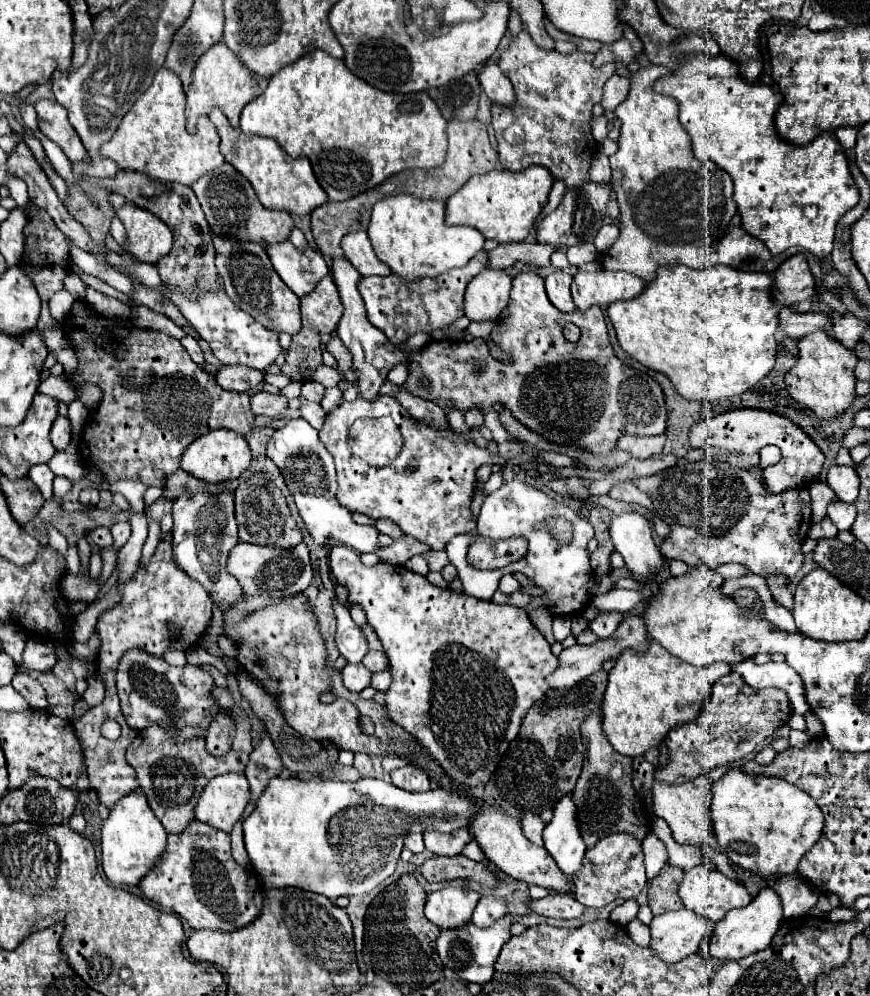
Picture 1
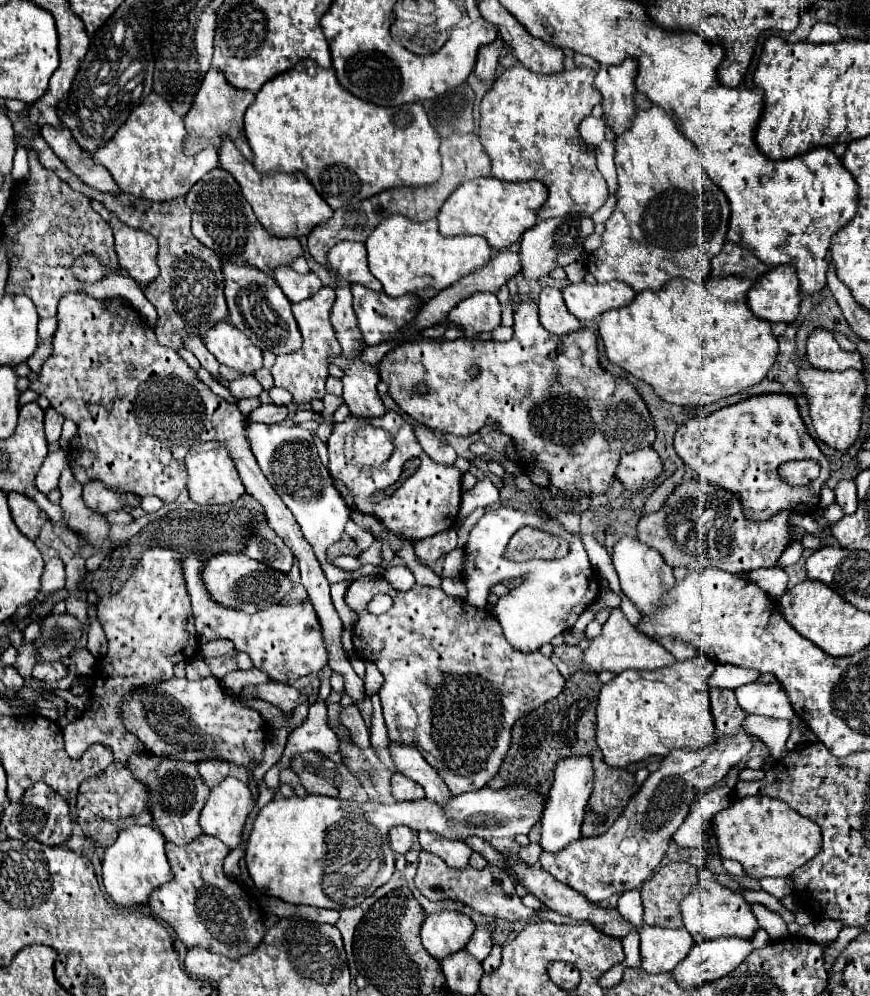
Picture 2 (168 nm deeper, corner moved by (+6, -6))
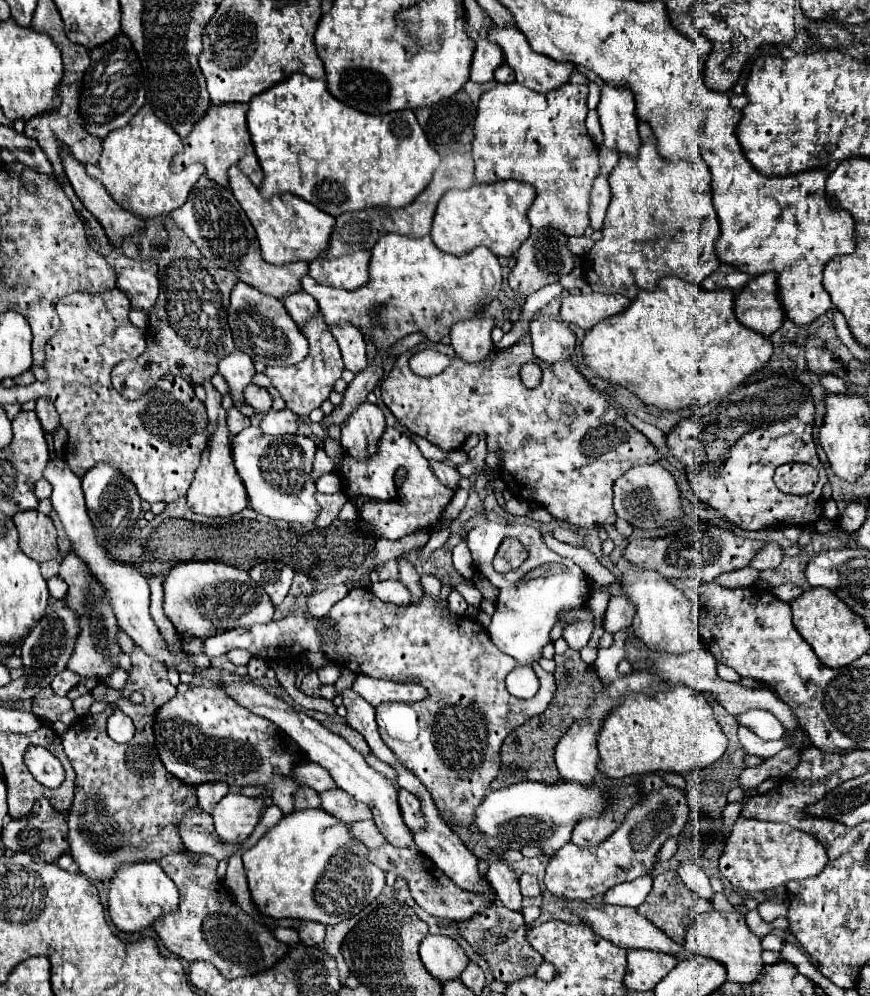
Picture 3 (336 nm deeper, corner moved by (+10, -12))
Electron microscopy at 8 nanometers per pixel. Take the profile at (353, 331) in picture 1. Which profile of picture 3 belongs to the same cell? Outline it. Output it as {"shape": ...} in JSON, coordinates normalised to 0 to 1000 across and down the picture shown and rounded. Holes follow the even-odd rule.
{"shape":[[[418,403],[400,417],[393,429],[391,445],[395,453],[407,459],[425,459],[441,431],[444,431],[444,425],[441,425],[439,411],[434,411],[434,407],[430,405]]]}

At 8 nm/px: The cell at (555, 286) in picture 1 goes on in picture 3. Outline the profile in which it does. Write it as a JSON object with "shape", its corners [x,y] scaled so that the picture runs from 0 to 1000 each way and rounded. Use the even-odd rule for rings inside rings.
{"shape":[[[616,314],[609,322],[614,356],[628,364],[655,358],[662,350],[662,336],[653,324],[639,322],[630,314]]]}

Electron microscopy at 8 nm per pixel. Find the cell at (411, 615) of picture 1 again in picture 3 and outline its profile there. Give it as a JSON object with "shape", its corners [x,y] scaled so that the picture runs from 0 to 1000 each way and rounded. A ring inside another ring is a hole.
{"shape":[[[407,589],[400,597],[389,603],[377,619],[389,632],[389,648],[384,648],[384,664],[391,670],[398,670],[407,676],[430,678],[432,682],[446,684],[480,684],[492,692],[492,702],[480,706],[439,706],[432,710],[432,726],[437,732],[439,744],[453,754],[453,758],[490,788],[503,812],[513,812],[513,816],[522,816],[531,828],[543,826],[545,812],[559,800],[566,782],[575,774],[575,748],[582,738],[595,728],[605,726],[609,720],[621,718],[630,712],[639,686],[637,678],[625,674],[618,666],[614,666],[614,674],[621,680],[621,694],[611,702],[595,702],[584,698],[579,682],[593,668],[593,664],[577,656],[554,626],[545,621],[536,621],[522,617],[513,607],[503,601],[487,597],[480,605],[471,607],[453,607],[441,605],[425,595],[425,591]]]}

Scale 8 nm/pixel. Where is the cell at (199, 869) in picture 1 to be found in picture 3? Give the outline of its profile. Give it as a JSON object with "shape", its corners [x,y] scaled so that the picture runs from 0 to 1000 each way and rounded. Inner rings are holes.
{"shape":[[[195,856],[184,862],[186,872],[195,879],[207,895],[205,913],[177,925],[184,945],[214,965],[241,965],[255,979],[269,983],[308,973],[320,961],[329,959],[329,947],[315,943],[308,931],[292,925],[267,905],[264,895],[248,881],[251,862],[237,856]]]}

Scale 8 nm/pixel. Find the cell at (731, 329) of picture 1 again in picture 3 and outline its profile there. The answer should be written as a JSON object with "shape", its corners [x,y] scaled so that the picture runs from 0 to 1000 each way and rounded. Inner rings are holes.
{"shape":[[[766,278],[752,292],[736,292],[722,306],[724,300],[715,296],[655,294],[646,300],[644,316],[648,324],[678,330],[669,342],[674,366],[731,395],[743,407],[766,413],[809,409],[853,389],[887,358],[887,342],[846,320],[839,290],[811,292],[793,282]]]}

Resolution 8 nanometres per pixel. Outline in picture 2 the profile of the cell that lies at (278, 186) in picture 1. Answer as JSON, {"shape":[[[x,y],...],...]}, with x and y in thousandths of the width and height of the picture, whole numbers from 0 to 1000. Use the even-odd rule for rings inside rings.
{"shape":[[[262,138],[255,142],[253,168],[269,176],[269,180],[274,182],[274,186],[278,190],[278,196],[290,206],[297,222],[313,238],[352,238],[363,226],[377,222],[384,216],[379,206],[361,192],[361,188],[347,174],[299,176],[290,168],[290,164],[269,148],[269,144]]]}

